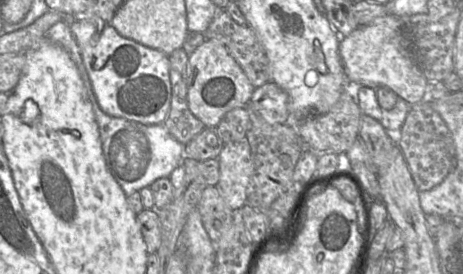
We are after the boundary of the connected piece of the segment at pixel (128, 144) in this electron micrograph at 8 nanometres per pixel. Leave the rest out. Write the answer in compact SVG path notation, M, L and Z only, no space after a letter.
M59 21L52 25L47 31L46 40L63 47L75 64L93 109L107 169L126 196L139 192L142 188L149 187L157 179L168 178L176 167L182 165L184 145L168 132L164 124L142 124L110 116L101 110L91 87L79 46L67 22Z

